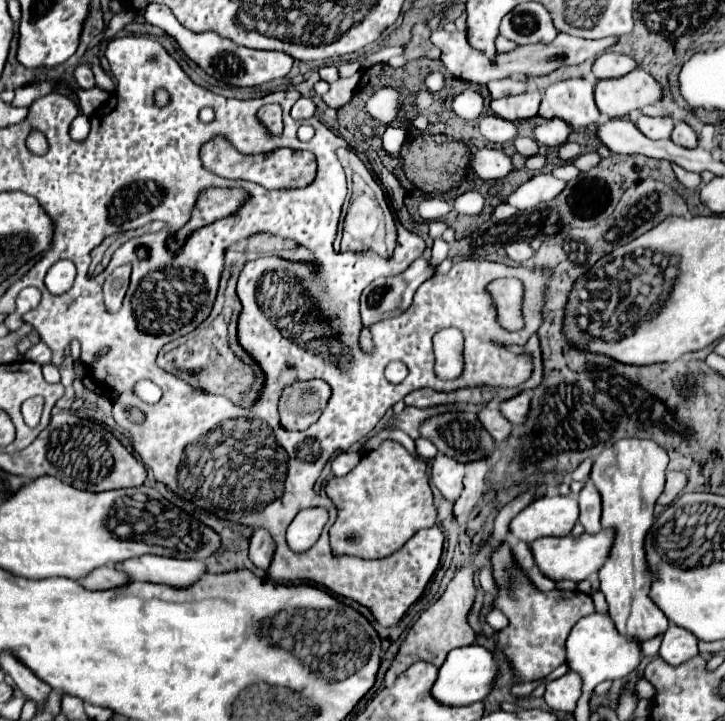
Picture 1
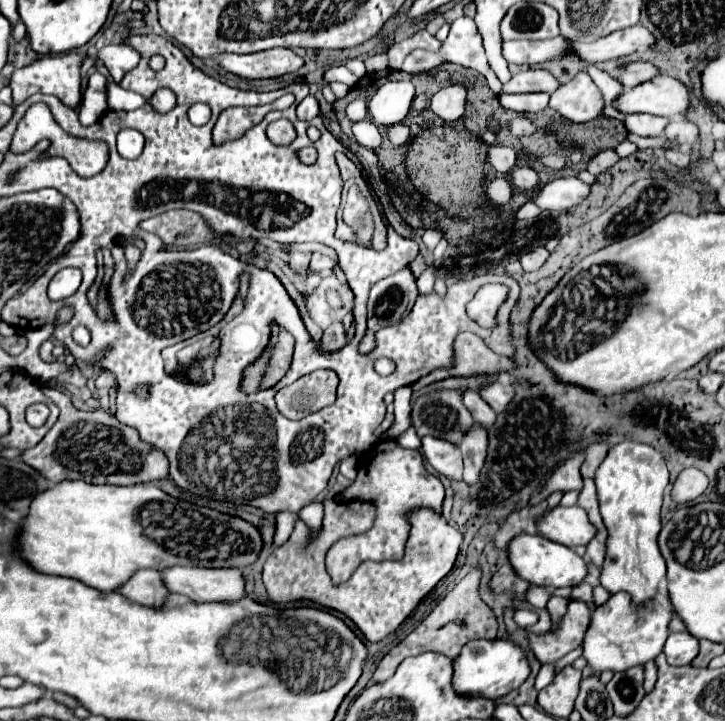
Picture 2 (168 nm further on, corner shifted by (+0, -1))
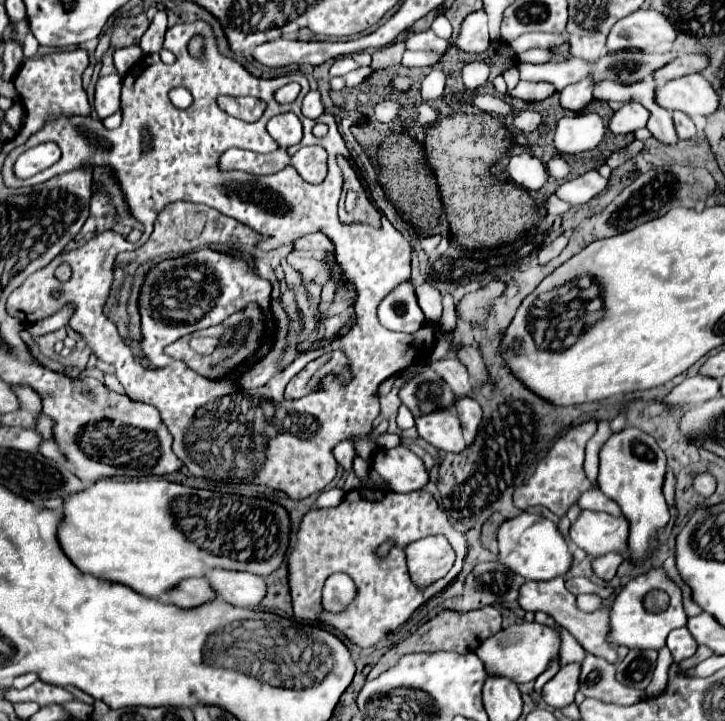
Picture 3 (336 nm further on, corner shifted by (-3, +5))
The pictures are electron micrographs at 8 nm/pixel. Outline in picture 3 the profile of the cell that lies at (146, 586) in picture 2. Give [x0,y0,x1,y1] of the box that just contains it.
[169,578,215,608]

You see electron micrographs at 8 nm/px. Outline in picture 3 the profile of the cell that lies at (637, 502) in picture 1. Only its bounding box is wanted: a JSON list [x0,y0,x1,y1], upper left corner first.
[599,428,669,562]

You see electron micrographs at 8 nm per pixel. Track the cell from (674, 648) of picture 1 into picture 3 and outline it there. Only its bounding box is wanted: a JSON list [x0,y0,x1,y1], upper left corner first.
[667,628,697,662]

